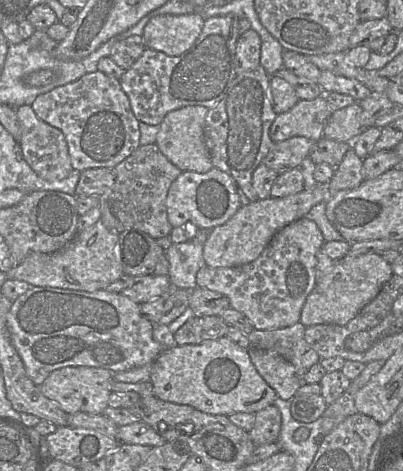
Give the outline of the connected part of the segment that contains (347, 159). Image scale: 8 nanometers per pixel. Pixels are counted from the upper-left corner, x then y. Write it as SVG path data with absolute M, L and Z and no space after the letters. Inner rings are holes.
M353 147L345 154L341 163L335 168L329 182L328 199L341 190L358 187L363 181L362 167L364 159L360 158Z

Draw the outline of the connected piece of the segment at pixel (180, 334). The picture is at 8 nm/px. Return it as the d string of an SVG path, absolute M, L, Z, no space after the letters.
M218 315L192 317L175 333L175 344L198 344L227 335L229 325Z

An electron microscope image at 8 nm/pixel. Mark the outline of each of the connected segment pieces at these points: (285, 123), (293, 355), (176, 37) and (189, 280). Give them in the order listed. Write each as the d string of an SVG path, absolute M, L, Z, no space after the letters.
M325 94L312 100L299 100L289 111L276 116L270 127L270 138L281 142L301 136L318 141L331 113Z
M300 321L293 326L274 329L254 329L248 334L250 348L275 351L288 360L299 378L303 378L309 369L321 358L305 340L306 326Z
M199 13L155 16L144 28L145 47L168 56L179 56L192 47L204 23Z
M187 241L172 243L165 251L169 261L169 279L175 288L192 291L197 287L196 275L204 267L203 244Z

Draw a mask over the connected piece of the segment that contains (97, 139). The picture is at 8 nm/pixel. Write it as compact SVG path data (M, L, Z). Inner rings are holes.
M100 71L37 96L31 107L38 118L64 134L72 167L80 172L90 168L114 168L140 146L140 121L132 111L128 96L118 79Z

